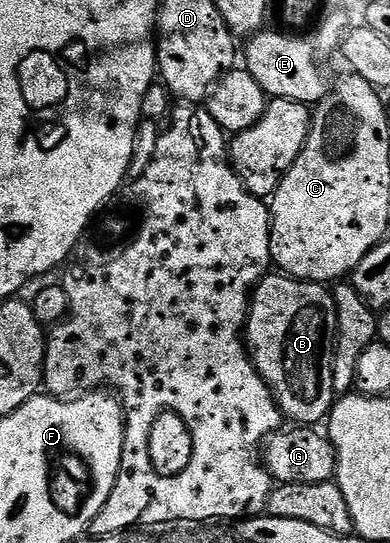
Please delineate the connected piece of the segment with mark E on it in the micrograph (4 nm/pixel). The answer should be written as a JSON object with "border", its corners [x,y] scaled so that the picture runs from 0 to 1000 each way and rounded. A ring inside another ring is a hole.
{"border":[[[677,53],[662,64],[646,64],[631,74],[633,116],[628,129],[651,142],[659,157],[695,182],[749,182],[790,193],[815,193],[828,188],[844,166],[838,138],[818,125],[813,94],[792,77],[754,72],[746,64],[723,64],[715,57]]]}

